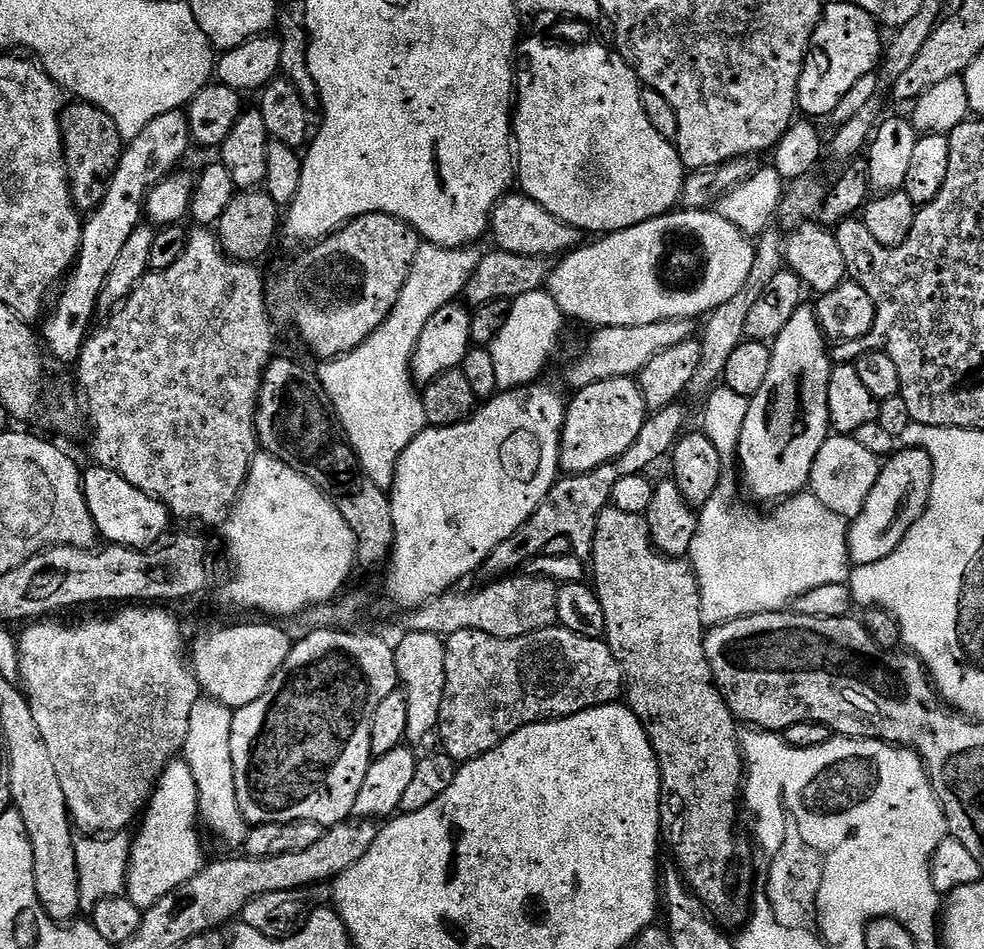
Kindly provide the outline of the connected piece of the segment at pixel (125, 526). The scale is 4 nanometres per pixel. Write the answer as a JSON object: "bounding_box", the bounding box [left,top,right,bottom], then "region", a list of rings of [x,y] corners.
{"bounding_box":[83,466,170,548],"region":[[[92,466],[83,473],[84,497],[88,503],[96,528],[108,544],[120,544],[124,548],[150,548],[159,545],[165,539],[170,513],[162,501],[148,496],[142,490],[126,482],[114,470]]]}

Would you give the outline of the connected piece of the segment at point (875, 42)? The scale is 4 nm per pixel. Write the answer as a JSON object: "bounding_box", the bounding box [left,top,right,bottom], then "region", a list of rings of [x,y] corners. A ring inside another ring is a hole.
{"bounding_box":[796,2,881,117],"region":[[[850,2],[832,4],[820,14],[820,25],[812,36],[812,47],[804,59],[796,102],[805,117],[831,117],[842,98],[863,76],[873,75],[881,62],[881,29],[866,10]]]}

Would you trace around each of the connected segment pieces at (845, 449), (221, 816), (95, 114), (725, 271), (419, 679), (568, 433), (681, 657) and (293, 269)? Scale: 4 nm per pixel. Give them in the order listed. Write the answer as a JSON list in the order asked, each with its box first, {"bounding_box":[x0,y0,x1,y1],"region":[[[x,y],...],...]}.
[{"bounding_box":[810,435,881,518],"region":[[[829,435],[822,450],[818,450],[818,458],[814,458],[810,491],[818,498],[818,502],[822,502],[822,506],[830,506],[834,514],[854,518],[862,510],[862,506],[866,506],[866,498],[878,482],[881,467],[881,457],[862,446],[855,435]]]},{"bounding_box":[183,698,250,846],"region":[[[211,698],[197,700],[193,713],[190,714],[190,734],[184,743],[183,759],[187,760],[190,770],[194,774],[198,794],[200,795],[200,814],[203,823],[209,824],[213,832],[226,844],[242,846],[248,837],[250,827],[248,819],[242,814],[238,802],[238,790],[236,789],[236,771],[234,770],[234,758],[230,752],[230,734],[232,733],[233,709]]]},{"bounding_box":[64,102,126,210],"region":[[[72,102],[64,109],[64,158],[68,161],[68,178],[72,186],[72,199],[77,209],[95,210],[106,198],[106,190],[112,185],[112,176],[118,170],[126,141],[118,134],[114,118],[98,106]]]},{"bounding_box":[546,210,756,330],"region":[[[673,210],[638,226],[601,235],[597,240],[597,244],[584,242],[561,255],[560,265],[549,271],[546,285],[569,321],[581,320],[593,324],[591,327],[596,330],[703,317],[742,290],[756,257],[756,245],[747,233],[716,210]]]},{"bounding_box":[395,632,446,741],"region":[[[404,632],[400,644],[395,645],[396,665],[400,675],[399,687],[406,694],[406,737],[409,741],[424,740],[440,727],[442,698],[446,690],[445,641],[433,632]]]},{"bounding_box":[560,376,650,476],"region":[[[619,376],[602,382],[594,382],[590,386],[579,389],[573,400],[569,399],[566,404],[564,418],[564,438],[562,441],[562,455],[560,458],[560,471],[564,474],[577,476],[583,472],[594,470],[598,466],[608,464],[616,460],[640,436],[650,409],[644,402],[644,396],[640,393],[639,383],[631,376]]]},{"bounding_box":[590,506,754,929],"region":[[[611,506],[604,508],[598,518],[598,526],[594,534],[594,546],[592,547],[592,559],[590,561],[590,572],[596,575],[594,587],[598,602],[602,602],[602,614],[604,615],[604,630],[606,633],[606,643],[612,647],[612,653],[620,659],[620,665],[624,671],[624,678],[627,684],[626,703],[631,708],[633,714],[643,723],[652,739],[652,745],[656,751],[656,756],[660,760],[660,782],[662,792],[665,797],[672,796],[672,812],[680,816],[676,820],[676,828],[680,831],[680,845],[677,846],[676,852],[680,855],[679,867],[682,869],[682,875],[689,888],[699,896],[700,901],[705,904],[709,913],[725,929],[739,929],[747,921],[750,915],[750,905],[754,900],[754,891],[752,892],[752,872],[748,869],[748,844],[742,837],[736,833],[736,811],[742,808],[742,789],[746,779],[746,765],[744,763],[744,754],[742,751],[741,733],[736,733],[738,721],[733,716],[730,706],[725,702],[724,696],[717,688],[710,662],[706,658],[706,646],[704,645],[704,633],[706,625],[702,614],[702,598],[699,592],[699,583],[696,580],[695,570],[687,559],[677,558],[674,556],[665,556],[656,548],[652,542],[652,534],[647,519],[641,514],[626,514],[626,510],[618,510]]]},{"bounding_box":[266,212,422,358],"region":[[[371,212],[365,216],[359,216],[345,224],[344,227],[337,229],[336,232],[330,233],[323,240],[313,243],[280,277],[276,280],[276,285],[267,289],[266,295],[270,305],[270,311],[273,321],[284,324],[293,324],[301,338],[308,343],[308,348],[316,356],[324,356],[320,358],[335,358],[344,356],[347,352],[353,352],[358,346],[362,346],[362,342],[366,342],[366,338],[370,338],[370,334],[374,334],[374,330],[378,330],[378,326],[382,326],[382,322],[386,322],[386,318],[394,310],[394,306],[398,302],[398,298],[402,294],[402,286],[406,286],[406,278],[412,269],[412,263],[416,260],[416,255],[420,249],[422,237],[416,229],[411,228],[404,220],[400,220],[396,216],[391,216],[385,212]]]}]

